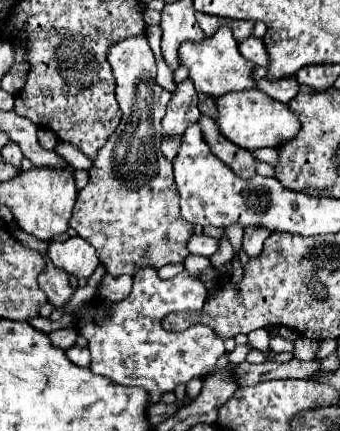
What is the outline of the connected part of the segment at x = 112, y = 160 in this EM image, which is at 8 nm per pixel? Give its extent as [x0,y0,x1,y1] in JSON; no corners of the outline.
[69,35,193,277]

